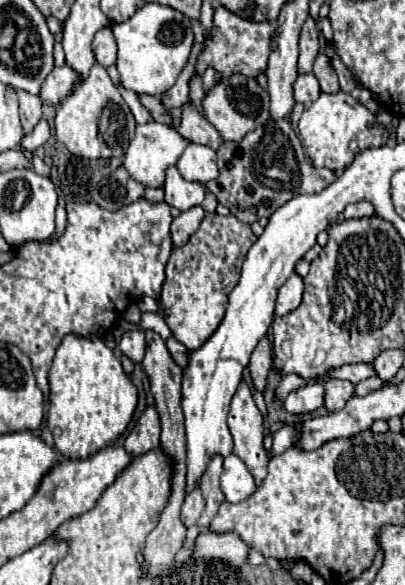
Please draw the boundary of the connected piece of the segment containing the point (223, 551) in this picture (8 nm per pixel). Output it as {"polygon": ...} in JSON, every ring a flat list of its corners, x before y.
{"polygon":[[201,531,195,539,193,555,195,559,223,559,233,567,247,565,249,545,233,531,227,533,213,533]]}

